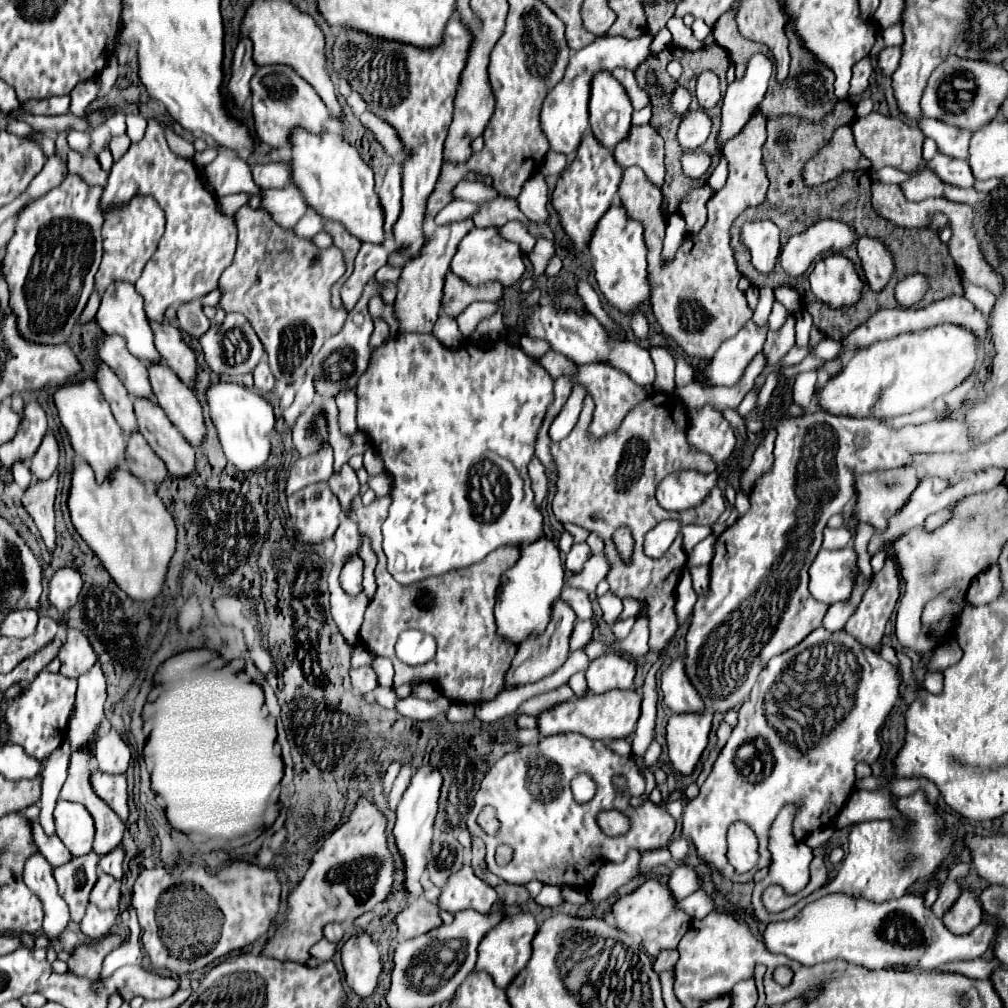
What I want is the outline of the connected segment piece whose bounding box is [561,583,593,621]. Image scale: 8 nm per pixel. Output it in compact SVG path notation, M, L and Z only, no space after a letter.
M563 585L563 591L561 591L561 599L567 601L573 611L577 613L577 619L591 619L593 617L593 611L591 611L591 601L587 597L587 593L583 589L577 589L577 587L571 587L571 585Z

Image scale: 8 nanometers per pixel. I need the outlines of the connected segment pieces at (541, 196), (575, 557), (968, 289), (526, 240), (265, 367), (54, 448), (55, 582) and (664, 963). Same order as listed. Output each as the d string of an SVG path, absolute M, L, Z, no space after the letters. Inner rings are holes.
M537 171L525 181L523 191L517 197L517 201L519 201L519 207L529 221L547 223L547 219L549 219L549 211L547 211L549 197L547 197L547 193L549 193L549 189L547 189L543 173Z
M573 543L571 551L565 555L565 567L571 569L573 573L579 573L589 557L591 557L591 551L587 543Z
M963 281L963 289L965 289L965 297L967 297L985 317L989 317L989 313L993 311L993 305L995 305L995 297L993 297L987 289L973 287L971 283L965 283L965 281Z
M518 221L506 223L499 229L499 233L501 233L505 239L509 239L509 241L519 243L519 247L521 247L523 253L531 253L533 245L535 245L535 237L527 231L527 227L524 227Z
M263 359L255 371L253 371L253 377L255 377L255 389L259 393L269 393L275 385L275 379L273 379L273 373L269 371L269 363Z
M49 431L43 439L43 443L39 445L37 453L33 455L33 459L29 461L29 469L33 473L33 481L39 479L49 479L51 473L57 469L57 461L59 461L59 443L53 437L53 433Z
M73 567L57 569L49 581L47 599L57 611L67 611L77 603L81 587L83 587L83 579L77 569Z
M671 949L671 951L661 951L653 967L655 967L655 971L657 971L657 973L667 971L667 969L673 969L673 967L675 967L677 959L679 959L679 951L677 951L677 949Z

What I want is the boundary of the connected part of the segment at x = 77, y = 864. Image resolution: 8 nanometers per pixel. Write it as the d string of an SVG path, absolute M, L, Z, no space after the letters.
M89 853L85 857L77 857L71 863L55 869L55 881L59 887L59 895L67 901L71 909L71 921L81 921L85 909L89 905L89 893L97 883L99 875L99 855Z

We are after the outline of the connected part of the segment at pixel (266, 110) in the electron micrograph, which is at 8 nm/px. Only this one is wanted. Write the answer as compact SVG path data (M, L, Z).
M287 65L261 67L251 81L251 89L253 89L255 131L257 137L267 145L277 149L289 149L291 147L289 137L297 127L315 135L325 131L325 123L329 119L329 111L325 103L315 93L315 89L303 77L299 77L291 67Z

